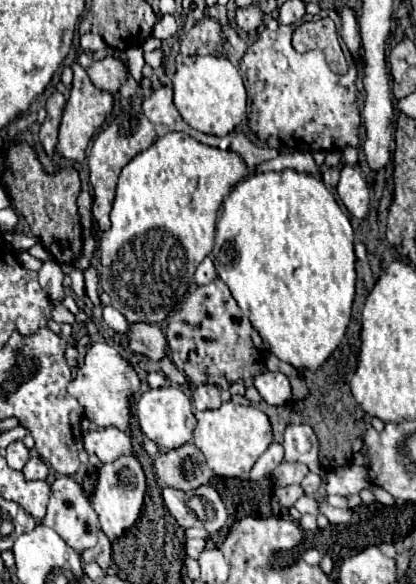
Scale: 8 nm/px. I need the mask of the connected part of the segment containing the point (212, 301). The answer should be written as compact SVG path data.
M220 277L204 287L196 287L178 307L178 311L168 317L166 341L172 363L194 385L212 383L226 389L240 379L254 379L266 369L264 341L242 315L230 289Z

